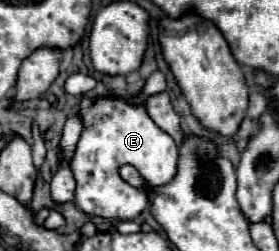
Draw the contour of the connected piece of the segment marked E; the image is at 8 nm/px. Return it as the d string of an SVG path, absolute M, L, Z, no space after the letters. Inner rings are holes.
M84 97L78 105L78 115L84 127L70 161L70 171L76 179L76 207L90 217L136 219L148 207L146 189L172 181L178 169L178 145L166 131L158 129L144 105L130 103L122 97ZM126 163L138 169L146 181L144 187L132 187L122 181L118 169Z

